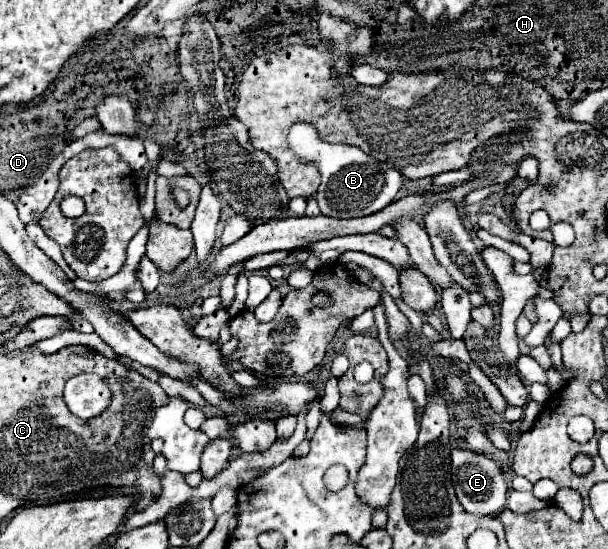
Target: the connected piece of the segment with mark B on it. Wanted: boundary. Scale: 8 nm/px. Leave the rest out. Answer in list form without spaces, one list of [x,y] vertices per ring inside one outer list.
[[[293,124],[293,128],[289,128],[289,146],[299,156],[299,160],[317,164],[323,176],[317,190],[317,202],[331,204],[325,210],[335,214],[337,218],[357,218],[369,214],[365,210],[361,212],[357,204],[371,204],[371,212],[379,212],[391,202],[395,202],[397,192],[403,186],[403,174],[397,168],[387,162],[375,160],[357,146],[323,142],[311,124]]]

